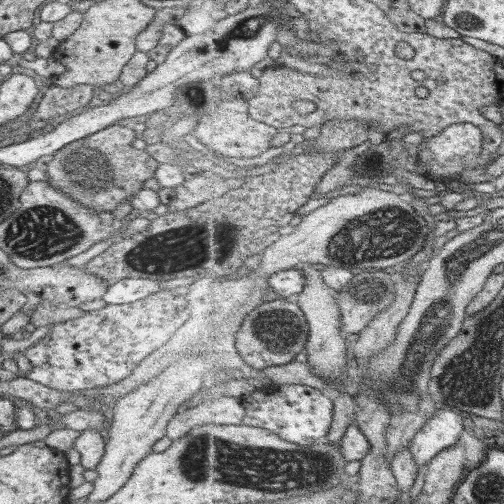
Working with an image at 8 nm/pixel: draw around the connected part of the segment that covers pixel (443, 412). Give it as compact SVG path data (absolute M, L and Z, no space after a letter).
M439 407L411 442L410 449L418 462L417 466L430 462L439 453L455 446L463 432L463 416L459 416L457 410Z

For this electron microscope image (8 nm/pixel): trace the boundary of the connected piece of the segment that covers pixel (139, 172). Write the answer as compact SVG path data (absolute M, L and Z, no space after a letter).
M114 123L65 144L48 159L43 160L40 165L48 176L48 185L63 192L79 206L93 210L95 214L112 212L116 207L123 206L127 198L135 196L142 189L144 182L154 177L154 172L159 166L159 162L147 153L146 147L138 142L133 129Z

